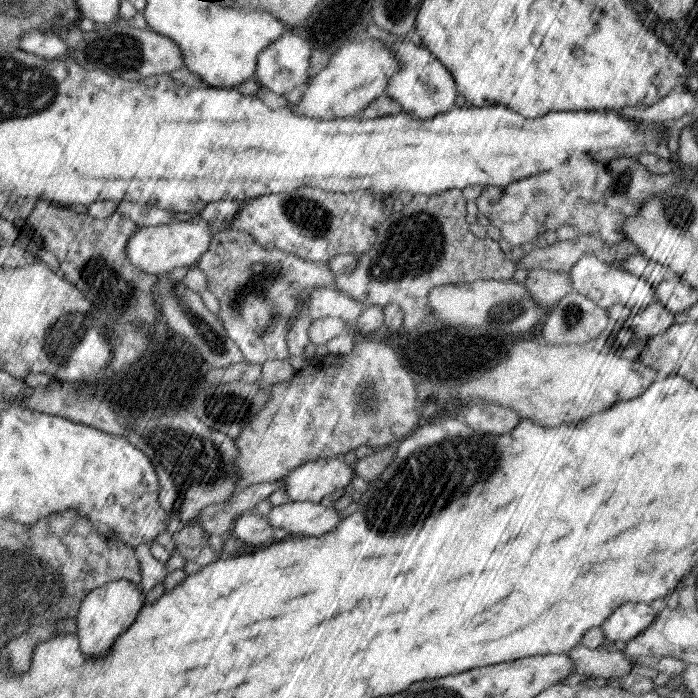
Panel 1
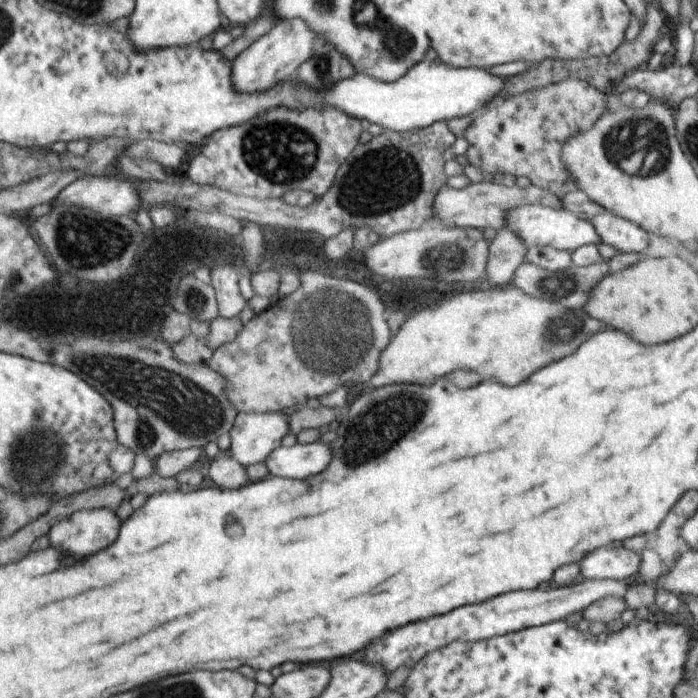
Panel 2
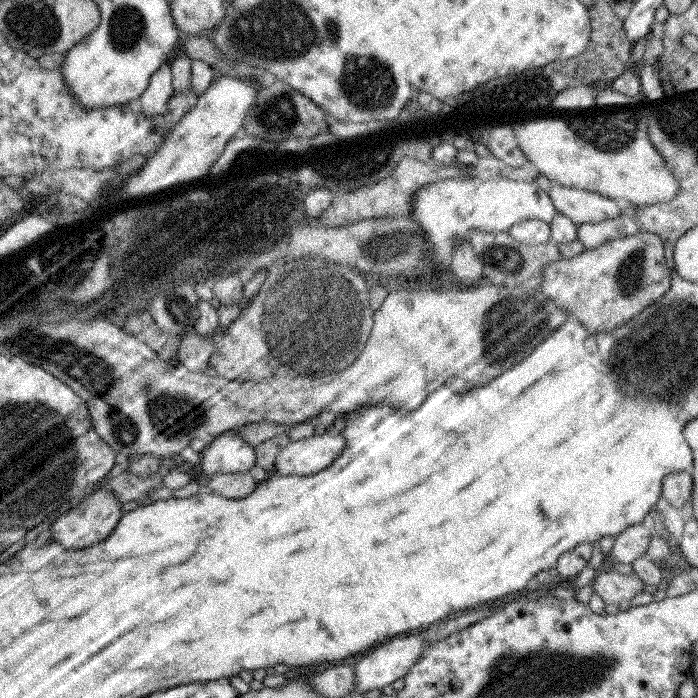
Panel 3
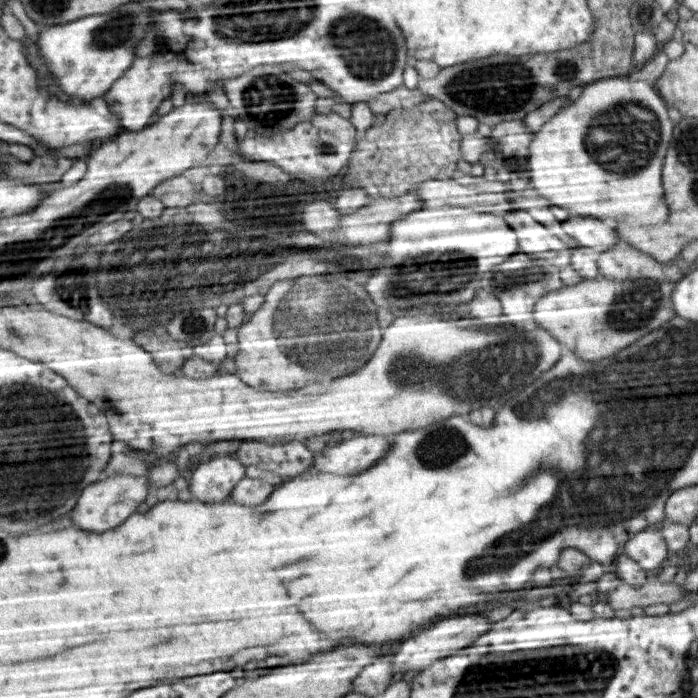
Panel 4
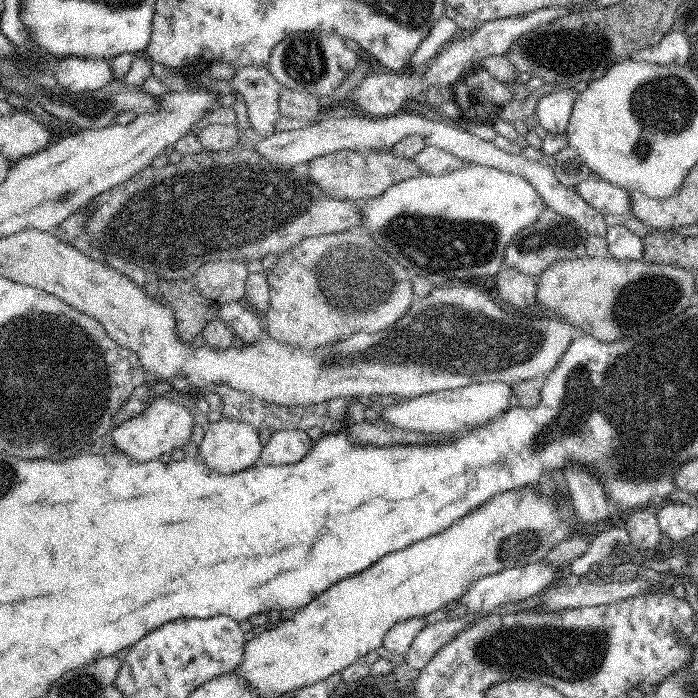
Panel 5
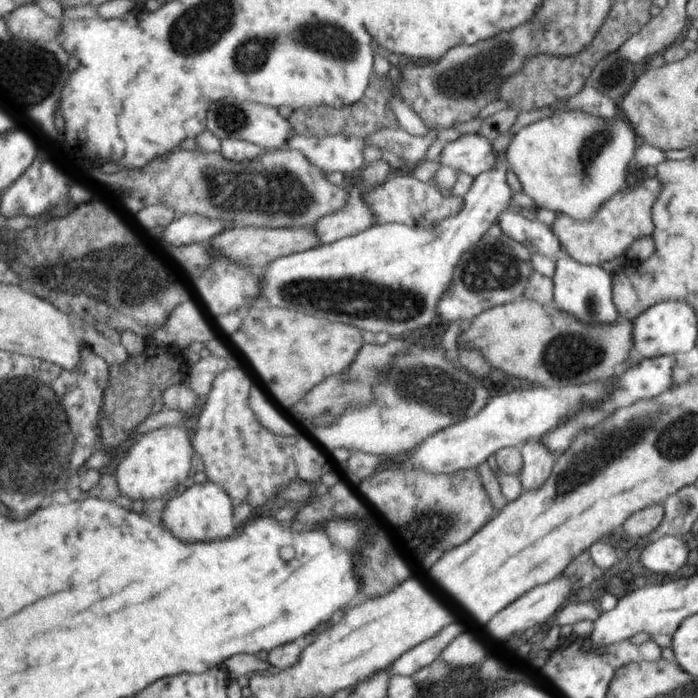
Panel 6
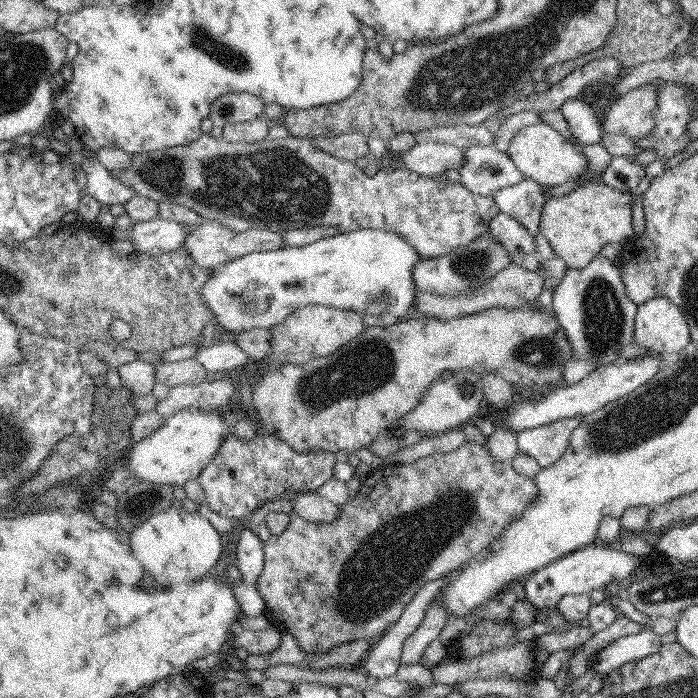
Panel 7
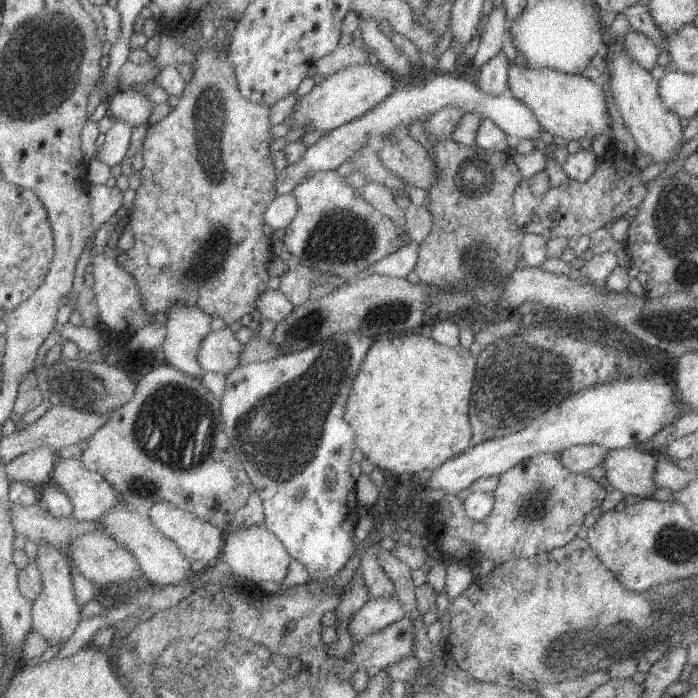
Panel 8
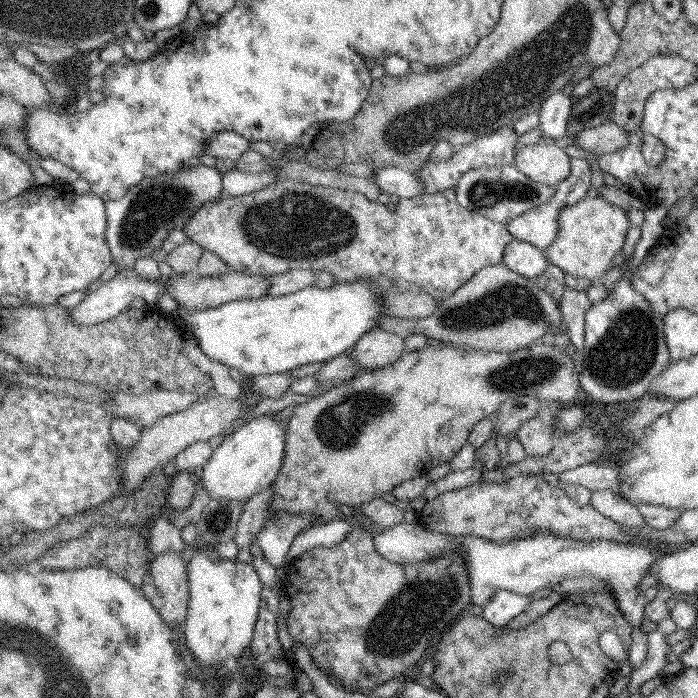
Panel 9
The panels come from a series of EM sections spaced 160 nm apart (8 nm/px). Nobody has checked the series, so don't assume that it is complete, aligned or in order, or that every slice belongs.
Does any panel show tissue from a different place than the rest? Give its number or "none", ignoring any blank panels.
8

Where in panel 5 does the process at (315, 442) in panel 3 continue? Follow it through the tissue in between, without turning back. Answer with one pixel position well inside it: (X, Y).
(460, 410)

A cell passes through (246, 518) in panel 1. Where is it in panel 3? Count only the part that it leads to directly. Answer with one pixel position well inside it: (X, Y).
(231, 486)

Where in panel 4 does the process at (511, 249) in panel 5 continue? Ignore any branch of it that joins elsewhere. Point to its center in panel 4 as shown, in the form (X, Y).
(519, 283)

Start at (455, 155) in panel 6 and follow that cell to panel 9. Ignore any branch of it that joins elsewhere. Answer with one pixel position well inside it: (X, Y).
(399, 182)

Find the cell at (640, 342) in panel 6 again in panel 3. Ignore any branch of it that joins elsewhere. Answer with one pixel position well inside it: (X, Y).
(697, 255)

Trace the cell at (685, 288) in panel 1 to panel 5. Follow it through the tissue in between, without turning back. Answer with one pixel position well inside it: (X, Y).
(606, 198)

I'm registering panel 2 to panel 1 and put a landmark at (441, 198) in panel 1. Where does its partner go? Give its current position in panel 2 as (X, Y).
(411, 139)

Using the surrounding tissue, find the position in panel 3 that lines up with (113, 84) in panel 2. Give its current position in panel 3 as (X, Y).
(94, 114)

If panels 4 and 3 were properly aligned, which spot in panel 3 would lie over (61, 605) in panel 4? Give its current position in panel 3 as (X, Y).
(60, 615)

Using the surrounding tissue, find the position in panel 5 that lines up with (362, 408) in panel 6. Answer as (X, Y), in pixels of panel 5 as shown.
(402, 355)

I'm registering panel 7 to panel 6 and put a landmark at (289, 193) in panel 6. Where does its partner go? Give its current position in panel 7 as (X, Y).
(297, 185)

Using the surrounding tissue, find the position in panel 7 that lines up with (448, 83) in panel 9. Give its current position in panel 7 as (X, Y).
(432, 60)

